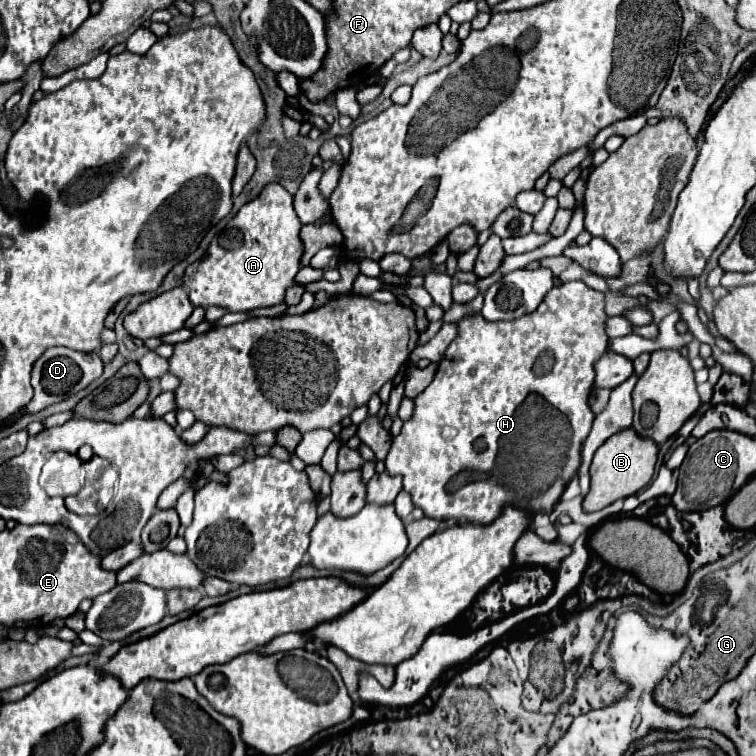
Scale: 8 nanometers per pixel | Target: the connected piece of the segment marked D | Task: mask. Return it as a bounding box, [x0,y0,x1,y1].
[25,345,117,413]

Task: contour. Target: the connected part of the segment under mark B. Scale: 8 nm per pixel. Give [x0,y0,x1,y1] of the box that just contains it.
[583,429,659,513]

